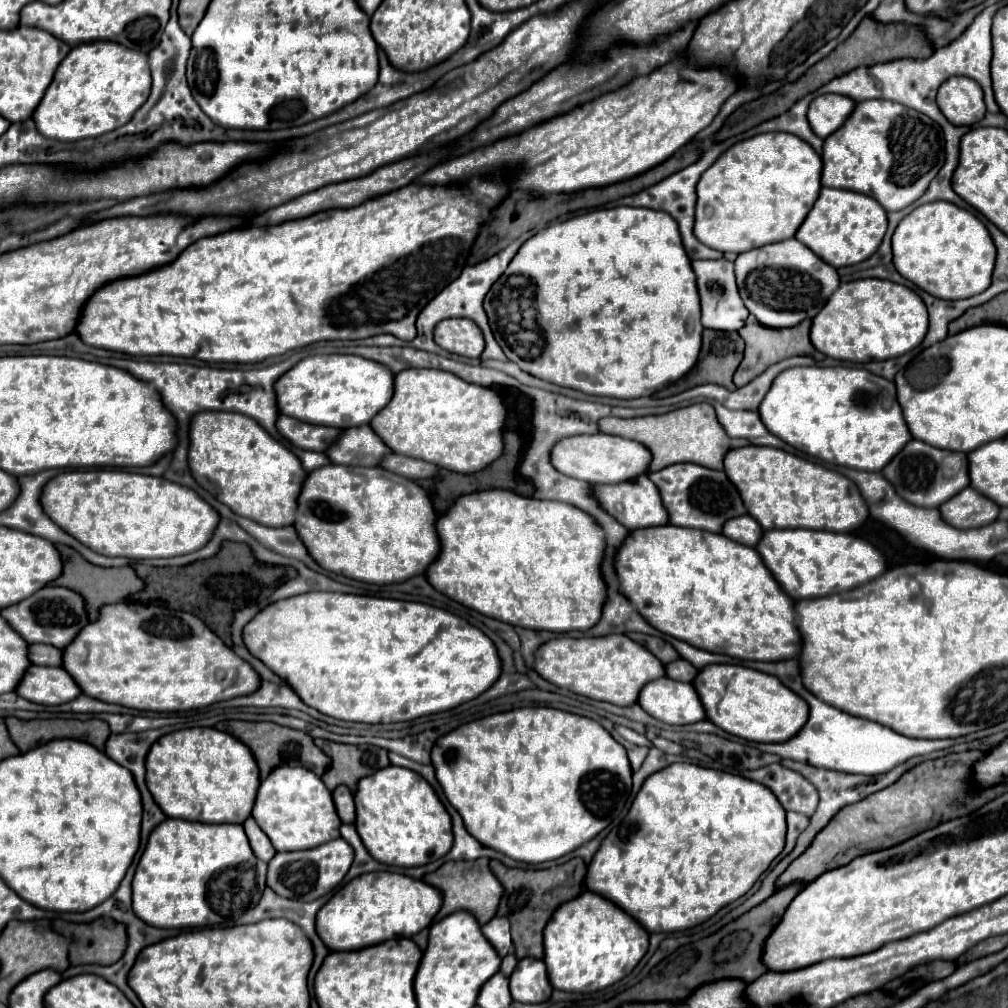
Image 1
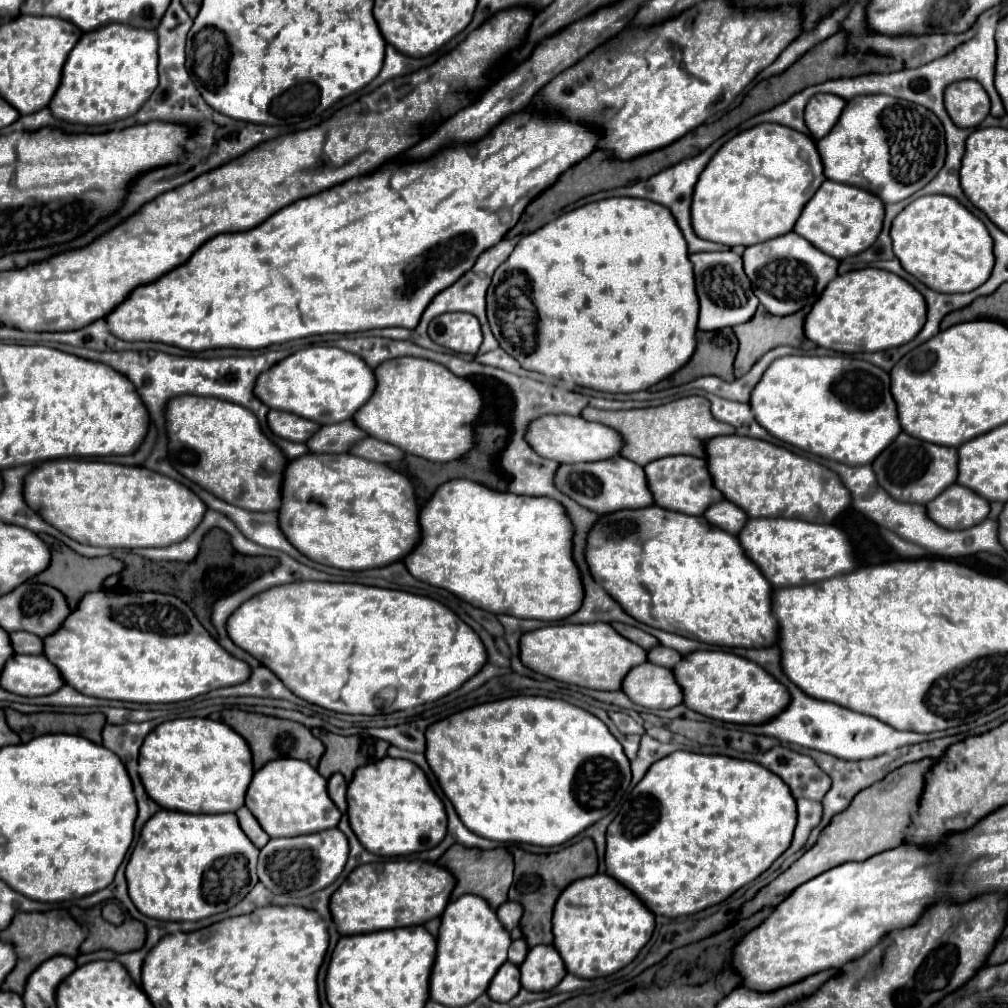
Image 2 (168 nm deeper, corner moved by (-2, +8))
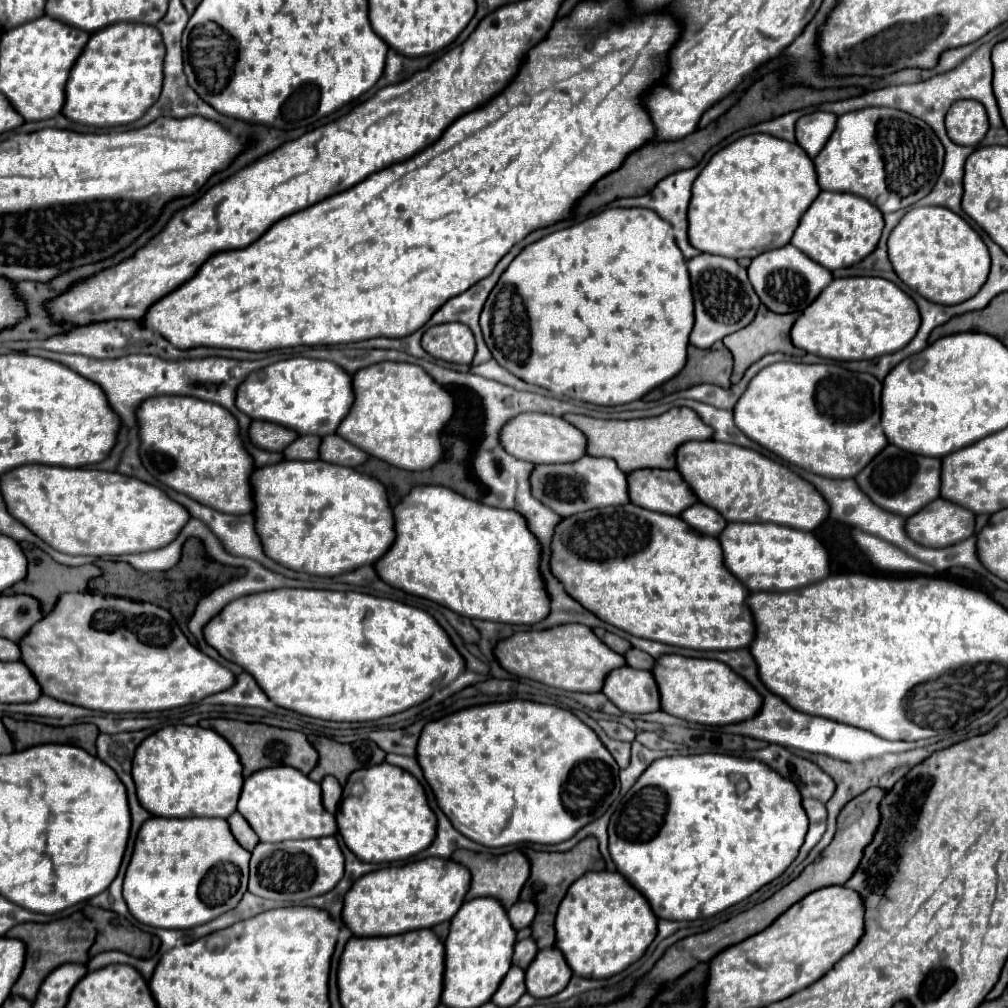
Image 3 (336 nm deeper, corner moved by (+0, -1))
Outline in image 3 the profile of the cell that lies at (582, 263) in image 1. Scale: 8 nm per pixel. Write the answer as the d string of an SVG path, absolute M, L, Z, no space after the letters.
M606 209L600 215L588 217L572 227L554 231L540 241L524 247L524 251L510 263L510 267L504 271L496 287L492 289L482 315L480 315L480 327L484 333L484 341L492 353L492 357L498 361L500 367L510 371L512 375L520 377L526 383L550 389L556 395L566 395L570 399L588 401L594 405L624 405L630 401L636 401L644 397L648 391L660 387L674 375L678 375L686 363L686 347L688 347L688 335L694 327L694 305L692 305L692 293L690 293L690 279L686 261L682 259L680 249L674 243L672 225L668 225L664 219L660 219L650 209Z

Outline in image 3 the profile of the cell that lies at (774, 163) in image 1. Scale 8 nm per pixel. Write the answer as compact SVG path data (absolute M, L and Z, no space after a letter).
M764 133L746 135L720 149L708 165L702 169L692 185L692 199L688 207L688 239L692 247L702 253L722 257L756 257L768 249L788 245L798 227L802 213L818 197L820 187L816 183L816 171L812 159L798 143L788 143Z

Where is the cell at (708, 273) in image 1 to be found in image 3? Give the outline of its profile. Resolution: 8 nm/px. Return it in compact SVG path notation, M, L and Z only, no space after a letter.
M698 255L686 261L690 281L692 281L692 295L694 295L694 329L690 333L690 345L708 349L718 339L724 339L730 333L744 329L756 315L760 299L752 289L746 269L736 263L736 259L718 257L718 255Z

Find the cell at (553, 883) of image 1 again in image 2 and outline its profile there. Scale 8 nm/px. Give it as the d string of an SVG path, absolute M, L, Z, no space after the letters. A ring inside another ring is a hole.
M582 840L556 854L542 854L542 856L514 850L514 884L508 892L508 900L514 900L524 908L520 928L530 948L538 944L552 944L550 918L560 892L578 878L594 876L596 870L598 870L598 856L596 856L596 848L592 840ZM536 858L542 858L542 860L536 860Z

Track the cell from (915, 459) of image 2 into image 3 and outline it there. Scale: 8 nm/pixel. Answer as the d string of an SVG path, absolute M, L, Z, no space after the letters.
M888 445L854 479L878 507L908 517L940 497L940 459L912 455Z

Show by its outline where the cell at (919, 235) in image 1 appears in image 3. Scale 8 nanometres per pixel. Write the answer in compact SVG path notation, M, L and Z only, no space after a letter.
M914 207L888 237L888 257L896 275L924 299L956 305L980 291L990 273L990 255L980 235L944 207Z

